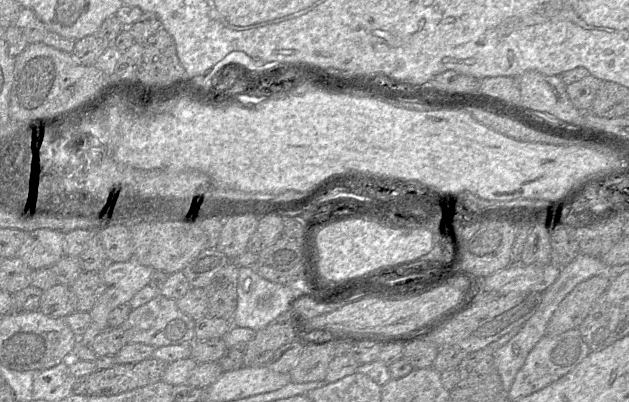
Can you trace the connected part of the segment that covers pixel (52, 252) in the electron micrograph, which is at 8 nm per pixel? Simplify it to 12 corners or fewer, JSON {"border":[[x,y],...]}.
{"border":[[25,232],[17,257],[33,270],[65,255],[65,234]]}

